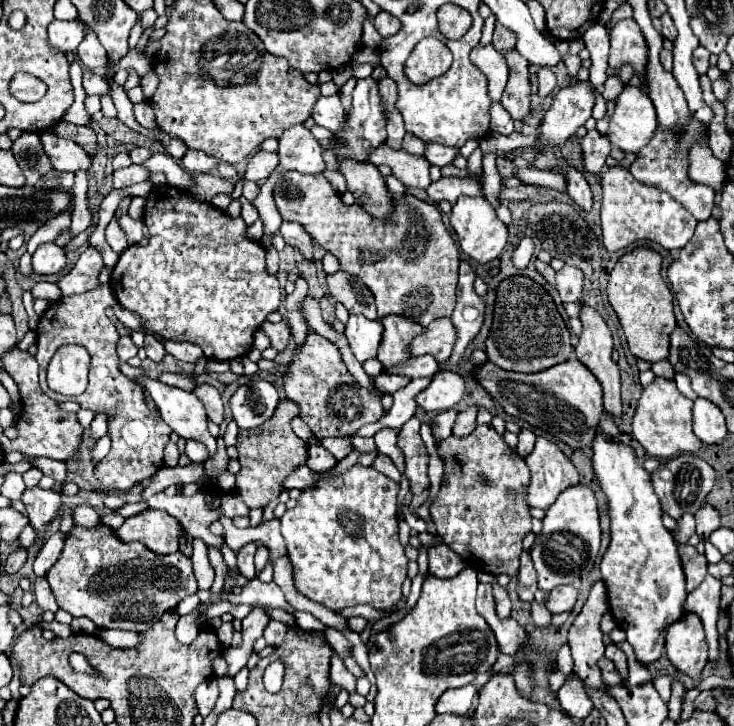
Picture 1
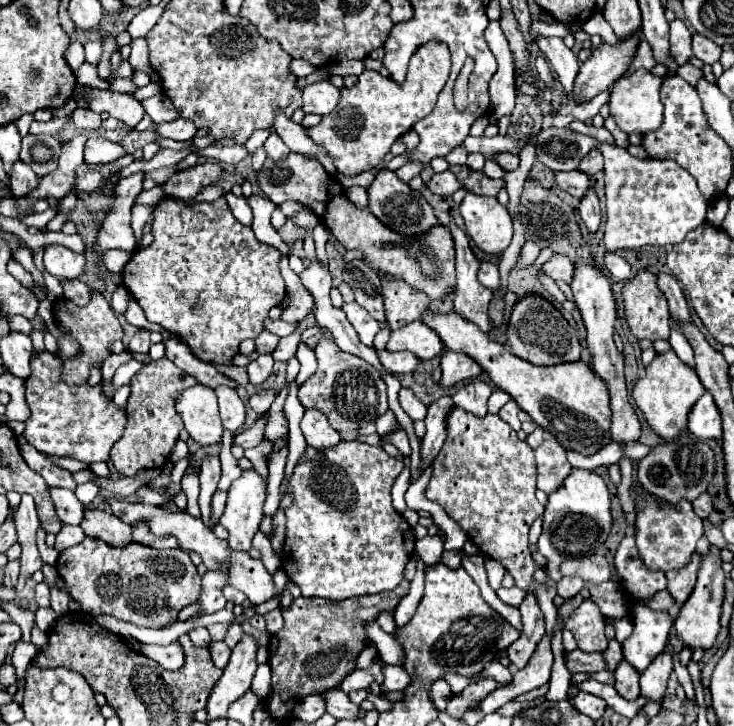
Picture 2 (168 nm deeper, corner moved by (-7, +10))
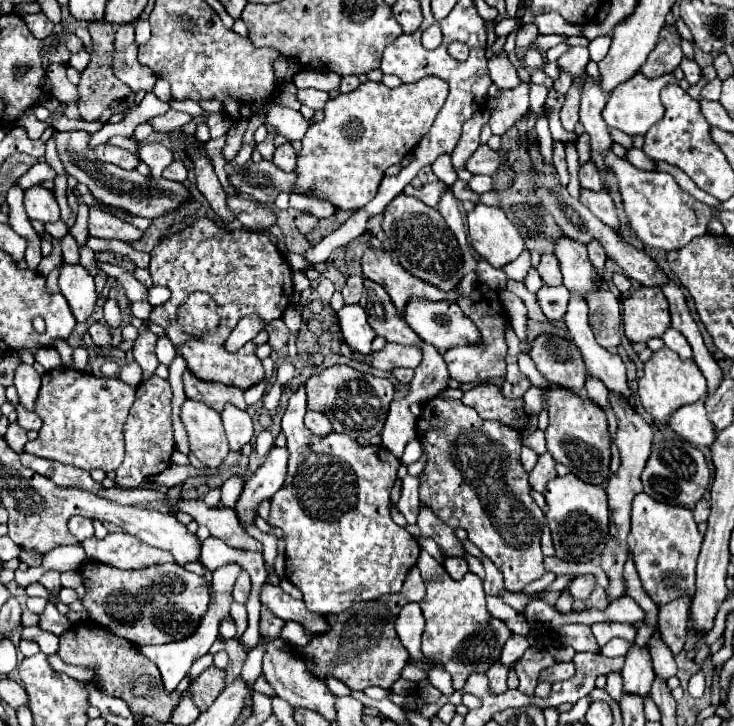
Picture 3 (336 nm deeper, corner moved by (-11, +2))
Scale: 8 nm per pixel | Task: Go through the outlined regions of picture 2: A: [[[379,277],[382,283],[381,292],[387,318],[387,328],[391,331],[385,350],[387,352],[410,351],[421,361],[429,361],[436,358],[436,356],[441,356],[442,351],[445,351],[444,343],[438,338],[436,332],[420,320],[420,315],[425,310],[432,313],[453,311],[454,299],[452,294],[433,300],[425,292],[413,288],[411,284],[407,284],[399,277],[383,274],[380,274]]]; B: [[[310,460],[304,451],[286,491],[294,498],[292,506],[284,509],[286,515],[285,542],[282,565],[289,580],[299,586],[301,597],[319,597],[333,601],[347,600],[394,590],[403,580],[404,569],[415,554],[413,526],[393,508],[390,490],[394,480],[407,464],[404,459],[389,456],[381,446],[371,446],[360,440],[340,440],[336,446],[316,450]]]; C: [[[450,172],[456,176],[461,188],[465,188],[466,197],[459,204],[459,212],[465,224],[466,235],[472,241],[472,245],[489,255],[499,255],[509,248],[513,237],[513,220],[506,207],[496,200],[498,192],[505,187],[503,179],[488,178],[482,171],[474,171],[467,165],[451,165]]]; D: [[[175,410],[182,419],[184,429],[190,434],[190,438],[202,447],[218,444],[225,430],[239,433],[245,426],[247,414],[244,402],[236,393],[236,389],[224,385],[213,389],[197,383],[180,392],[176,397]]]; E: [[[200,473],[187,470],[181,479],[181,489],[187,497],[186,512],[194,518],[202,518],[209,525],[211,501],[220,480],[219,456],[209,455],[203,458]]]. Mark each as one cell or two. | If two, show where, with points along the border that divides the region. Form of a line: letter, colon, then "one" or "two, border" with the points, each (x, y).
A: two, border (419, 320), (415, 319), (391, 331)
B: one
C: two, border (467, 192), (492, 195), (494, 197)
D: two, border (215, 389), (218, 415), (225, 429)
E: two, border (199, 474), (198, 504), (201, 517)

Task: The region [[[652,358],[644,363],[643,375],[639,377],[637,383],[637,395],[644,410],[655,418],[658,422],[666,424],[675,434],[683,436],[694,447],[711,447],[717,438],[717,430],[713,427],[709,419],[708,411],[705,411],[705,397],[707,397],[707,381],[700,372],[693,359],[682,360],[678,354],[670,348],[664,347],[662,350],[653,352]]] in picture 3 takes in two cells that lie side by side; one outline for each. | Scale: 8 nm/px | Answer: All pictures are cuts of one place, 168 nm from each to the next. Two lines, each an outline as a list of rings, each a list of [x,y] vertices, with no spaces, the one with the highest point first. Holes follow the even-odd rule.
[[[670,348],[653,352],[652,358],[644,363],[643,375],[637,383],[637,395],[644,410],[662,424],[669,425],[676,409],[693,404],[707,397],[707,381],[693,359],[682,360]]]
[[[705,400],[676,409],[668,426],[694,447],[711,447],[717,438],[717,430],[709,419],[708,411],[705,411]]]

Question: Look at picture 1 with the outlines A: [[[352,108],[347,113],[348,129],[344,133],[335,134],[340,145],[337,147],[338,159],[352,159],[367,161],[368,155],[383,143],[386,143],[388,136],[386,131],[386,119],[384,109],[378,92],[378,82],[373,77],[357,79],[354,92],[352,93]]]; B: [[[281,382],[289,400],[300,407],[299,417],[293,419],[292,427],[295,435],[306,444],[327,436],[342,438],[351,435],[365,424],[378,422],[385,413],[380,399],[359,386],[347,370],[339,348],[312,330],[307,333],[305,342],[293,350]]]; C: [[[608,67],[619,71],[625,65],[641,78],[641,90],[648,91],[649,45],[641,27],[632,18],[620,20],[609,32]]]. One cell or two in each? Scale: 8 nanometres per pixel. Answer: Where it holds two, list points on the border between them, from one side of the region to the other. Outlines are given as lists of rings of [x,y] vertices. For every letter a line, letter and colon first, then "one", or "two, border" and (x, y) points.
A: one
B: two, border (298, 418), (308, 428), (316, 438)
C: one

